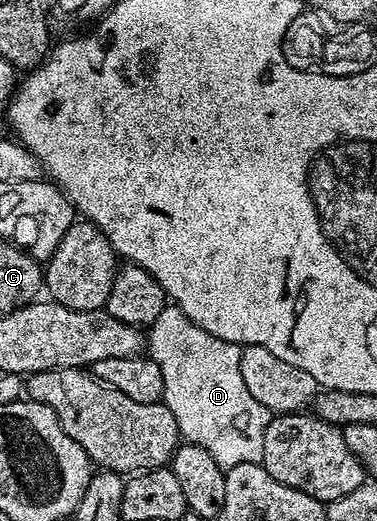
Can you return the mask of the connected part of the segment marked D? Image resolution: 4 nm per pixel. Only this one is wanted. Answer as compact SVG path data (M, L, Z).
M173 305L164 308L160 317L156 317L156 321L148 328L149 358L154 359L164 373L161 402L172 409L179 436L187 443L195 443L208 449L208 453L212 453L214 460L224 469L262 462L264 429L268 429L272 418L272 412L256 401L244 385L243 374L240 373L242 350L239 344L229 343L200 329L200 325L196 325L180 308Z

